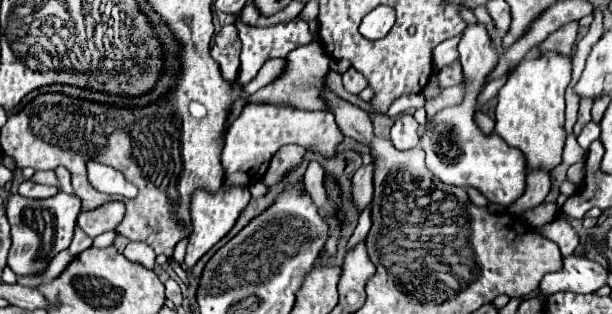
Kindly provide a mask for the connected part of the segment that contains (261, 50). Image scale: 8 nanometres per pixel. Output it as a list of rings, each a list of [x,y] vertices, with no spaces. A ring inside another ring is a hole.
[[[293,19],[289,23],[267,29],[249,27],[239,21],[235,25],[239,29],[239,39],[242,43],[237,80],[243,85],[255,77],[255,73],[267,59],[287,57],[287,53],[311,43],[313,39],[309,25],[301,19]]]

